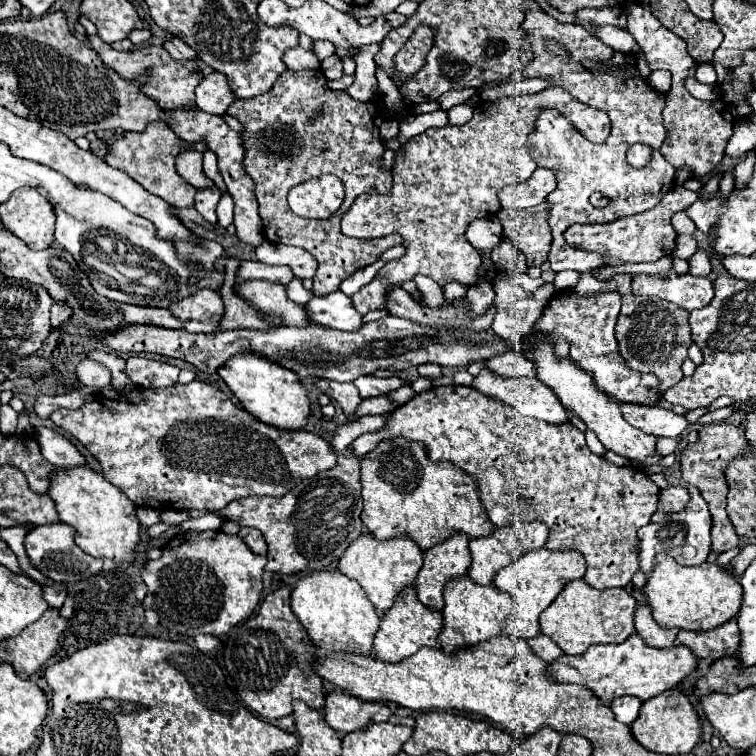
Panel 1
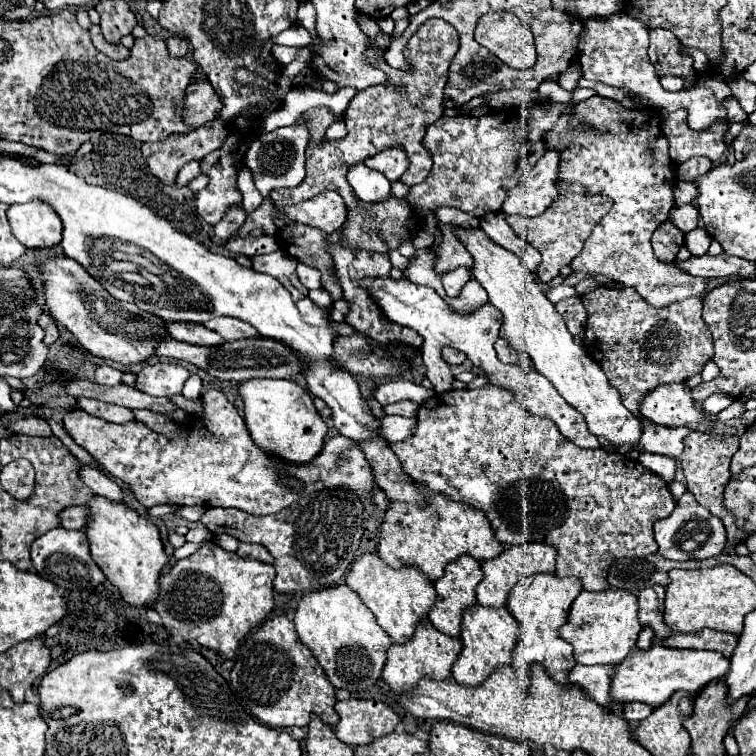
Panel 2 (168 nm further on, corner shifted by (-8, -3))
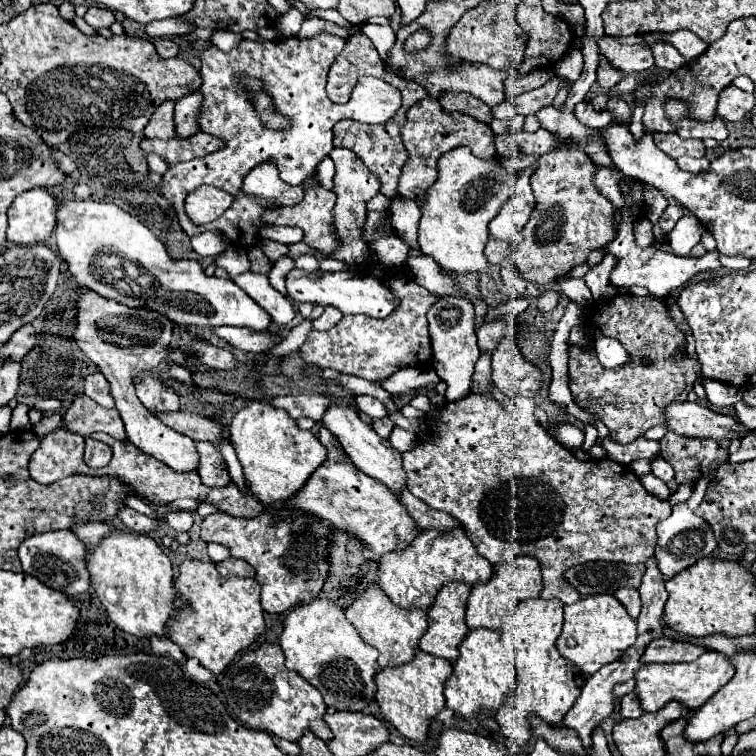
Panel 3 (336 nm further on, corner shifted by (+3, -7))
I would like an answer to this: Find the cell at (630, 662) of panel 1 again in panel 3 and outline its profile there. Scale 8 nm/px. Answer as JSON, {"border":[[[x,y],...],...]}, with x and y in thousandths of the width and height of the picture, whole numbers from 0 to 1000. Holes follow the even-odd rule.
{"border":[[[937,862],[913,878],[899,878],[899,876],[897,878],[849,878],[847,886],[839,892],[839,899],[841,899],[839,918],[844,921],[847,937],[852,942],[868,942],[886,926],[897,926],[905,934],[921,939],[947,913],[952,913],[952,907],[958,907],[958,902],[963,902],[968,892],[971,892],[971,881],[966,878],[963,868],[950,862]]]}

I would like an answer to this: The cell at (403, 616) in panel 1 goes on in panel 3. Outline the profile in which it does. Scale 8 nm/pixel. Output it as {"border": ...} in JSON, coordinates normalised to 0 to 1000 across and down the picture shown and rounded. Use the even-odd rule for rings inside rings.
{"border":[[[553,860],[550,868],[542,876],[534,876],[532,881],[503,886],[495,899],[500,910],[497,926],[503,931],[503,942],[508,952],[519,958],[532,974],[550,981],[561,981],[566,976],[569,952],[590,931],[585,913],[595,889],[598,889],[598,878],[590,870],[577,870],[558,860]]]}

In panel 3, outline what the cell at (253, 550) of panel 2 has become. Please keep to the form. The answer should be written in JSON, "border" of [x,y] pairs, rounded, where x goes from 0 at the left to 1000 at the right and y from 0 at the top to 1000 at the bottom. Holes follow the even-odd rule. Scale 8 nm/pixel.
{"border":[[[299,738],[294,743],[286,746],[288,749],[288,757],[296,762],[296,765],[304,765],[304,762],[336,762],[336,751],[328,749],[328,743],[317,741],[317,738]]]}

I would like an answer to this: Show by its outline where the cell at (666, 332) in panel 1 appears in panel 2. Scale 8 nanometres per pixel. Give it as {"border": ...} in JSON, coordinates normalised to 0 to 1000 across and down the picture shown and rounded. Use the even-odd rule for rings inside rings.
{"border":[[[790,381],[779,389],[771,389],[769,397],[779,415],[776,434],[774,434],[774,450],[771,450],[776,468],[782,468],[782,474],[790,476],[790,481],[795,484],[795,489],[800,492],[806,505],[819,516],[827,540],[835,542],[845,553],[848,553],[845,532],[851,529],[851,521],[861,519],[866,511],[909,505],[914,497],[927,495],[930,484],[943,474],[943,447],[927,421],[927,397],[925,394],[909,394],[903,399],[888,402],[885,407],[866,410],[864,405],[853,405],[851,394],[845,394],[843,384]]]}

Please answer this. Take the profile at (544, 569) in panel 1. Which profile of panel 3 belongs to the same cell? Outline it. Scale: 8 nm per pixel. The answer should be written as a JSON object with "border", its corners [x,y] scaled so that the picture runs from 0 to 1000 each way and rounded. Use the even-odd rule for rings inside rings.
{"border":[[[698,791],[690,794],[672,815],[675,825],[669,825],[664,839],[664,876],[675,884],[675,873],[680,876],[680,886],[685,889],[685,899],[680,905],[677,918],[667,929],[667,934],[656,942],[656,955],[667,974],[672,974],[685,987],[698,984],[701,960],[698,947],[709,944],[720,950],[725,958],[741,958],[749,942],[759,934],[767,921],[767,907],[772,905],[772,892],[765,892],[757,876],[746,873],[735,860],[735,844],[743,836],[743,804],[746,799],[738,791]]]}

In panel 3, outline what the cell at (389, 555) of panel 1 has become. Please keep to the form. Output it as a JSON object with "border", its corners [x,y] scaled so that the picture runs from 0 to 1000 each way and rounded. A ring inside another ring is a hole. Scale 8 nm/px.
{"border":[[[487,772],[481,783],[471,783],[466,791],[466,799],[458,804],[458,817],[471,828],[481,849],[495,854],[503,868],[500,868],[500,881],[526,881],[548,870],[553,860],[553,847],[563,836],[563,807],[553,804],[529,804],[524,802],[503,775]]]}

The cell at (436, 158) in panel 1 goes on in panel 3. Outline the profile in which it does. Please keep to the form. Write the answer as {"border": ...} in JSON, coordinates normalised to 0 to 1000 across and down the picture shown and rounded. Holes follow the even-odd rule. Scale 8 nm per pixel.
{"border":[[[571,127],[556,132],[556,138],[550,138],[550,140],[545,140],[545,146],[540,146],[540,159],[532,169],[532,185],[540,198],[542,212],[537,214],[537,220],[532,225],[526,251],[529,251],[529,259],[550,265],[553,272],[561,270],[561,265],[566,259],[566,249],[579,235],[579,212],[585,204],[590,204],[601,196],[608,196],[608,193],[619,193],[630,209],[638,209],[638,212],[656,209],[653,175],[648,172],[646,164],[619,156],[616,151],[608,151],[608,148],[587,148],[582,135]]]}

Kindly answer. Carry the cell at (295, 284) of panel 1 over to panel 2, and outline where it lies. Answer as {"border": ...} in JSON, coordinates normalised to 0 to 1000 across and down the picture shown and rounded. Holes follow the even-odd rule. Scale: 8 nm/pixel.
{"border":[[[366,331],[366,333],[351,336],[351,339],[337,339],[337,341],[332,341],[332,347],[335,347],[332,349],[335,357],[356,362],[356,365],[366,368],[369,373],[374,373],[374,378],[385,386],[385,392],[388,392],[390,399],[406,392],[406,384],[396,373],[393,360],[390,360],[393,344],[385,341],[377,331]]]}

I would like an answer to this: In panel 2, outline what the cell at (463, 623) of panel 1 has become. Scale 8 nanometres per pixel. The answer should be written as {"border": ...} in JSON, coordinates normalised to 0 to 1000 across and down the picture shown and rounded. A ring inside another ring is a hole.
{"border":[[[628,799],[623,807],[615,810],[612,825],[610,825],[610,852],[612,860],[607,870],[599,878],[597,897],[618,910],[634,907],[647,897],[655,886],[671,881],[676,876],[676,860],[681,854],[684,841],[684,820],[679,812],[673,812],[671,804],[644,804],[636,799]]]}

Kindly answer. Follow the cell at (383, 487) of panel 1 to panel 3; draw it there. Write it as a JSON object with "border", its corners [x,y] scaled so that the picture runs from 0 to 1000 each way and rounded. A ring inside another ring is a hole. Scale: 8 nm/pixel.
{"border":[[[614,698],[598,701],[553,701],[553,709],[542,722],[526,730],[516,730],[503,735],[500,741],[500,762],[503,778],[532,804],[569,804],[574,799],[574,788],[579,778],[590,770],[606,767],[616,772],[643,770],[651,762],[651,746],[635,735],[630,722],[616,709]]]}

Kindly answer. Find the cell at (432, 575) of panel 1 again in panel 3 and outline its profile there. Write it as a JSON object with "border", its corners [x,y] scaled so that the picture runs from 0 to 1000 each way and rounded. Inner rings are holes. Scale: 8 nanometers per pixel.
{"border":[[[593,770],[579,780],[577,796],[566,807],[566,833],[561,836],[561,841],[556,847],[556,860],[590,870],[595,876],[601,876],[606,870],[606,852],[611,849],[614,839],[619,836],[619,828],[614,823],[619,788],[622,788],[622,775],[614,770]]]}

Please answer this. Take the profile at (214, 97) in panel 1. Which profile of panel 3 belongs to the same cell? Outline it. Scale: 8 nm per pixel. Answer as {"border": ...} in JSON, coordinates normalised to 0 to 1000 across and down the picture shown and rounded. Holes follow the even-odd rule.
{"border":[[[214,135],[209,140],[209,146],[201,151],[190,180],[193,183],[214,183],[214,185],[225,185],[233,183],[233,164],[230,164],[230,135]]]}

